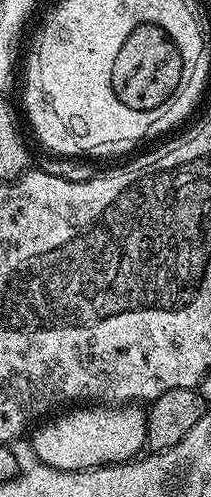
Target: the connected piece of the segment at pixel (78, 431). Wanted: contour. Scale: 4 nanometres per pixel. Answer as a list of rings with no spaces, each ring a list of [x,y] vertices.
[[[77,406],[66,412],[69,413],[65,416],[56,415],[34,429],[34,459],[38,463],[48,464],[59,472],[80,472],[86,468],[130,462],[144,451],[147,443],[147,413],[142,407]]]

